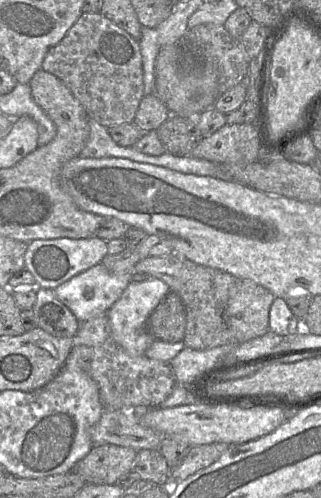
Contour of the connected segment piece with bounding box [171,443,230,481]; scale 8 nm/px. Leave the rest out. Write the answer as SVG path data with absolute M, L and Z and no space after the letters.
M213 443L208 445L190 446L187 455L176 468L171 469L171 480L181 481L215 462L230 445Z

